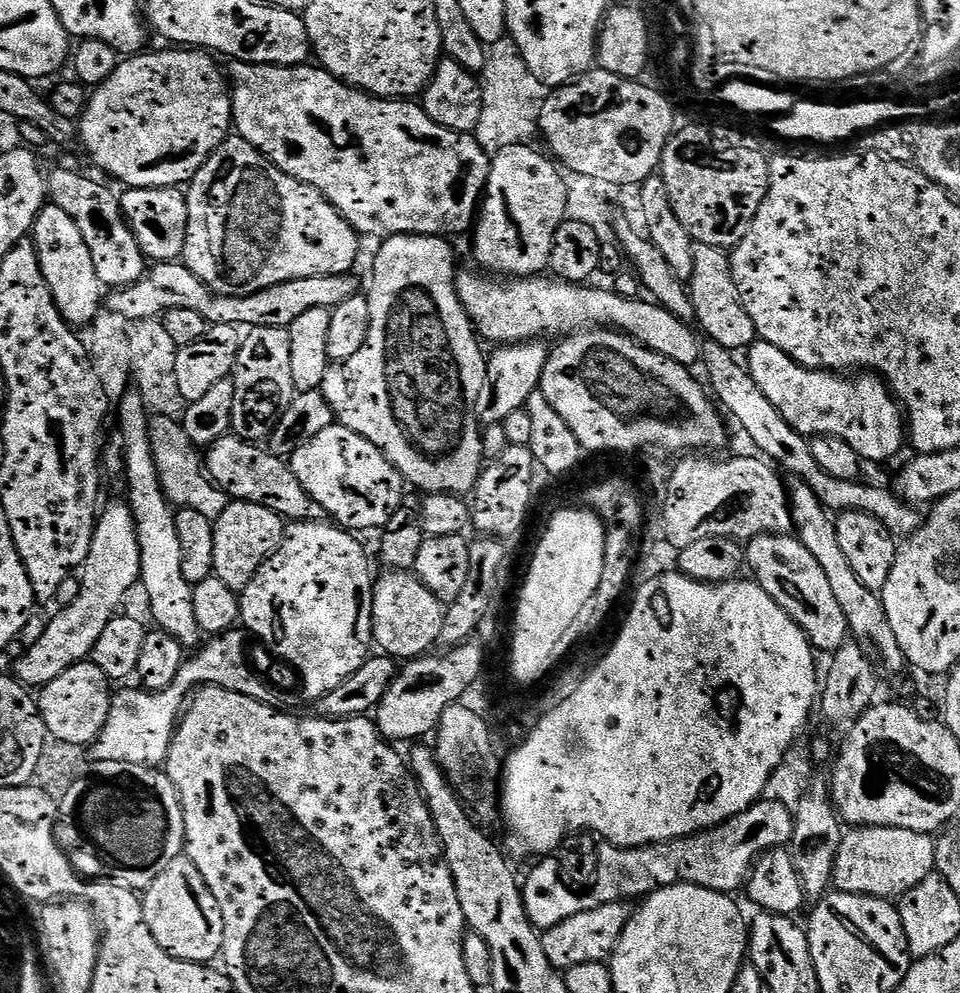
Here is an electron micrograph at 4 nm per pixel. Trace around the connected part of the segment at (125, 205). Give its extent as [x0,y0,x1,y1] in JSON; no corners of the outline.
[119,187,188,262]

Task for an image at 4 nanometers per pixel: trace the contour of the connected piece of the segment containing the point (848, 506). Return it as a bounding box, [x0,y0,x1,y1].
[703,340,872,512]

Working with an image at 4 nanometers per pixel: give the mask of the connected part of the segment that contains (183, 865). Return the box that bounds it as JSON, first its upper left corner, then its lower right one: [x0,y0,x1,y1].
[143,854,224,965]

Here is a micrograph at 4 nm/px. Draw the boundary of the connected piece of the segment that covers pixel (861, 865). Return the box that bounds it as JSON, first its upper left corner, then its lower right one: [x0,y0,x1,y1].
[832,826,936,898]

